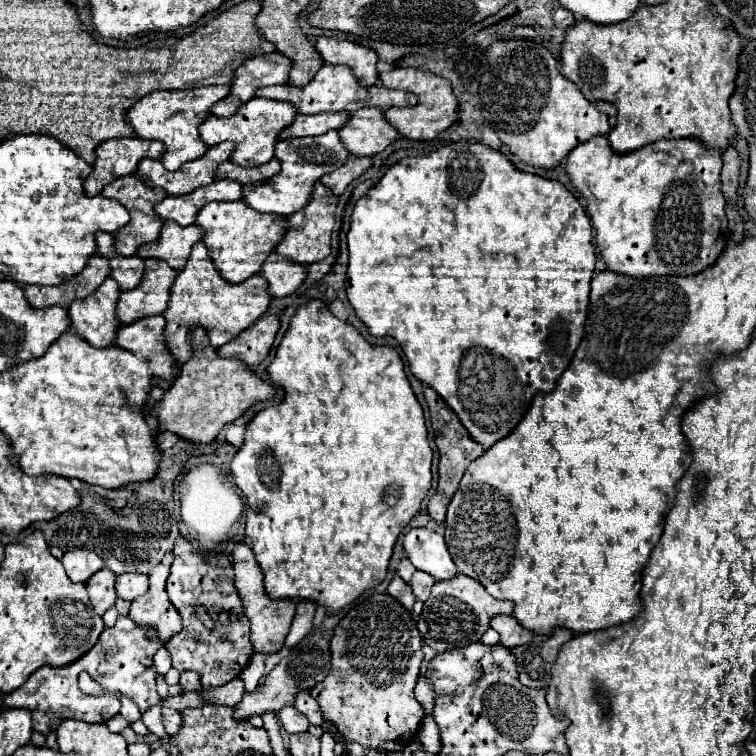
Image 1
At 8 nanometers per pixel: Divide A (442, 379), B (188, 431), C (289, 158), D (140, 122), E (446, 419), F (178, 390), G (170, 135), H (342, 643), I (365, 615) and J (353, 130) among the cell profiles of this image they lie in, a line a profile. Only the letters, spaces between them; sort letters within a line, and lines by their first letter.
A
B F
C
D G
E
H I
J

